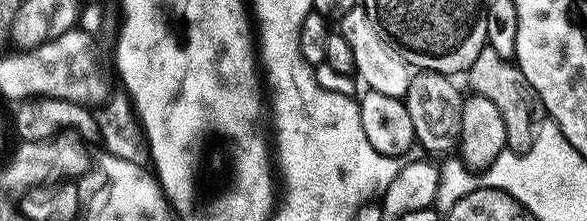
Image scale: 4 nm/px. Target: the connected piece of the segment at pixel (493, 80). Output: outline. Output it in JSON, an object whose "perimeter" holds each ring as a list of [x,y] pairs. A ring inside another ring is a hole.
{"perimeter":[[[488,45],[481,49],[481,53],[477,53],[473,65],[465,73],[465,79],[474,94],[493,101],[497,113],[501,113],[501,121],[505,121],[506,150],[524,155],[529,149],[533,149],[533,141],[537,141],[537,133],[541,133],[545,112],[537,89],[533,89],[533,85],[525,81],[525,73],[521,73],[519,64],[501,57],[497,49]]]}

